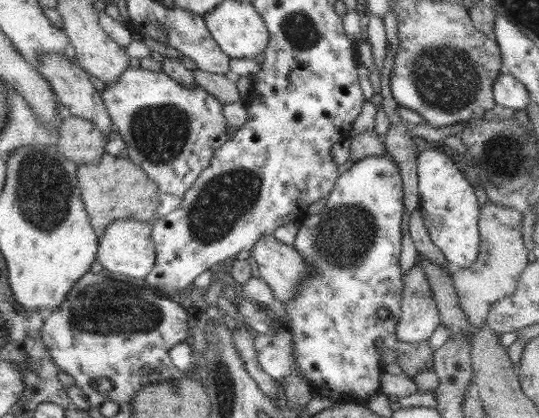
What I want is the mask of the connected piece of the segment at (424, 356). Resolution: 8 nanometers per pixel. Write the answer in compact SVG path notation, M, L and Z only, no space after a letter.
M400 340L395 348L396 364L400 365L402 372L411 379L424 368L433 369L433 352L429 343L409 344Z

